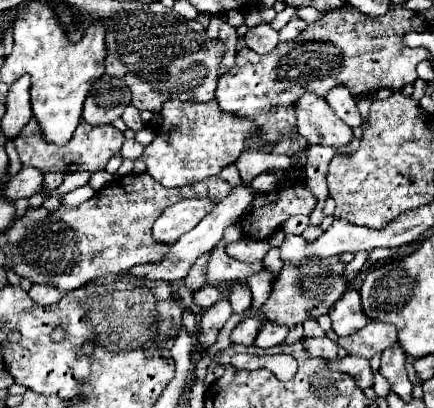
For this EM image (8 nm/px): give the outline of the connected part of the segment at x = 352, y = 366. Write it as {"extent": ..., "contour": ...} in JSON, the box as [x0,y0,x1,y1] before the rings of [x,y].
{"extent":[328,356,374,390],"contour":[[[344,356],[344,358],[338,358],[338,360],[330,360],[330,362],[328,362],[328,368],[330,368],[330,370],[340,370],[340,372],[346,372],[346,374],[352,374],[354,380],[356,380],[356,384],[358,384],[362,390],[374,386],[370,362],[364,360],[364,358]]]}

